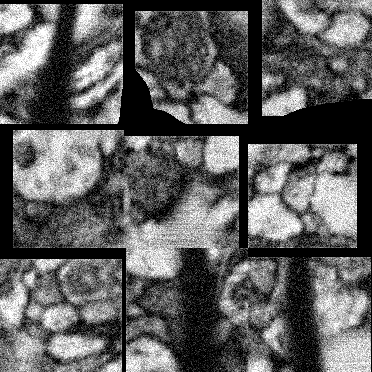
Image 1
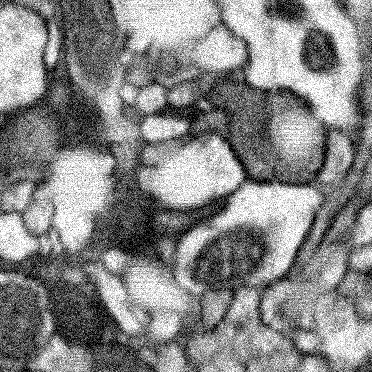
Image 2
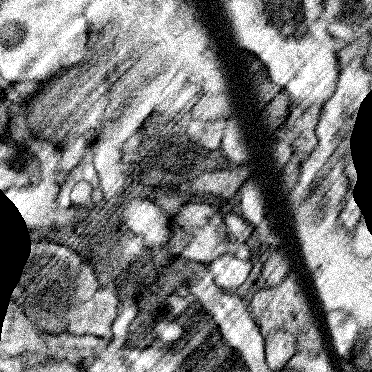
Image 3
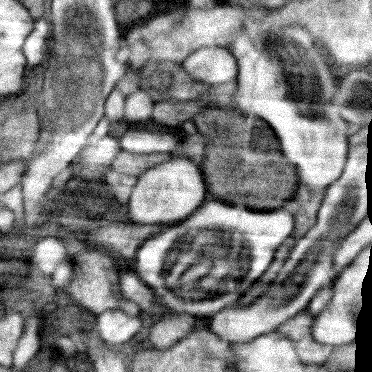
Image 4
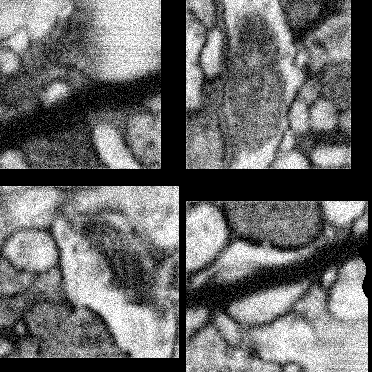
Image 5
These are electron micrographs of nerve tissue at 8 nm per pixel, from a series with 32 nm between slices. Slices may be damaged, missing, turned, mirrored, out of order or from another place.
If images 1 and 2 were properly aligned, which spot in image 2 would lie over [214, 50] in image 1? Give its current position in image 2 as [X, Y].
[51, 327]

